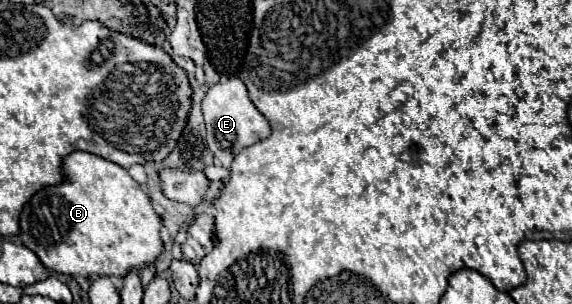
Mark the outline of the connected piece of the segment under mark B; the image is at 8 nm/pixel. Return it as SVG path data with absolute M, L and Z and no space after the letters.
M74 151L74 153L70 153L70 155L66 157L66 161L64 161L64 165L62 165L62 173L64 173L64 181L62 181L60 185L44 187L42 191L38 191L38 193L24 205L22 215L20 215L20 239L22 239L22 243L24 243L26 247L30 247L30 249L38 255L38 259L40 259L48 269L52 269L52 271L56 271L56 273L72 275L72 277L78 277L78 275L82 275L82 277L90 277L90 275L98 275L98 277L112 277L112 275L124 277L124 275L128 275L128 273L132 273L132 271L140 271L140 269L144 269L146 265L150 265L150 263L156 261L156 257L158 257L160 251L162 251L162 241L160 241L160 235L158 235L158 231L160 231L160 227L162 227L162 221L160 221L160 217L156 215L156 211L154 211L154 207L152 207L148 195L146 195L146 193L142 191L142 187L128 175L128 171L126 171L124 167L120 167L120 165L116 165L116 163L112 163L112 161L106 161L106 159L98 157L98 155L92 155L92 153Z

